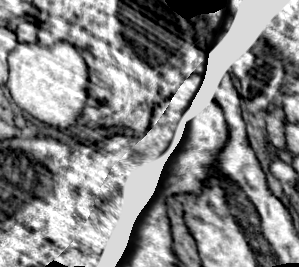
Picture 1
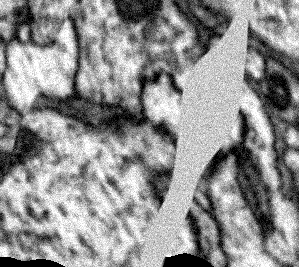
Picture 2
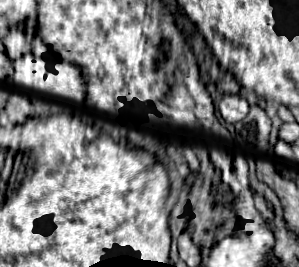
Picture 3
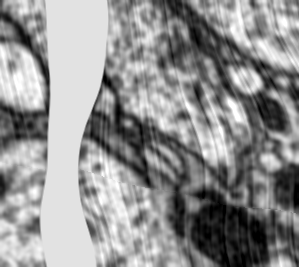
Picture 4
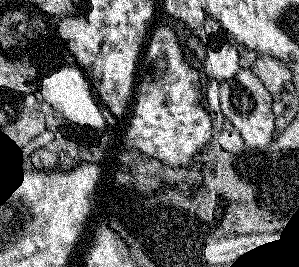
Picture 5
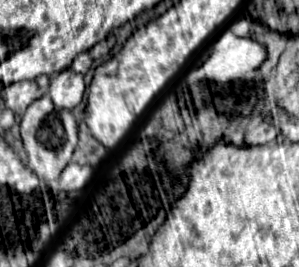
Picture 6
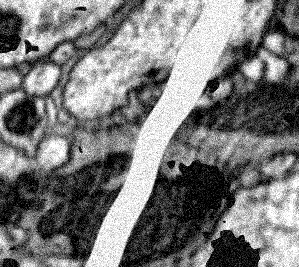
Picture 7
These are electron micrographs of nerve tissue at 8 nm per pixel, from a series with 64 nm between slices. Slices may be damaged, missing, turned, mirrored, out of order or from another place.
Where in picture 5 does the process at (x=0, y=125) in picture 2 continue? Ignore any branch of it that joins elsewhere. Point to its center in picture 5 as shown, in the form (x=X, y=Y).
(x=43, y=159)

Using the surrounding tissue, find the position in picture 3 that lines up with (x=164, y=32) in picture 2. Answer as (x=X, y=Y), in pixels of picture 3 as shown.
(x=186, y=98)

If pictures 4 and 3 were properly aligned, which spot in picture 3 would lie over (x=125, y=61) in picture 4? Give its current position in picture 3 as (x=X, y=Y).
(x=109, y=88)

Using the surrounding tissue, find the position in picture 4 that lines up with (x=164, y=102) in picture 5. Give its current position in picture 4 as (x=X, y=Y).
(x=191, y=85)

